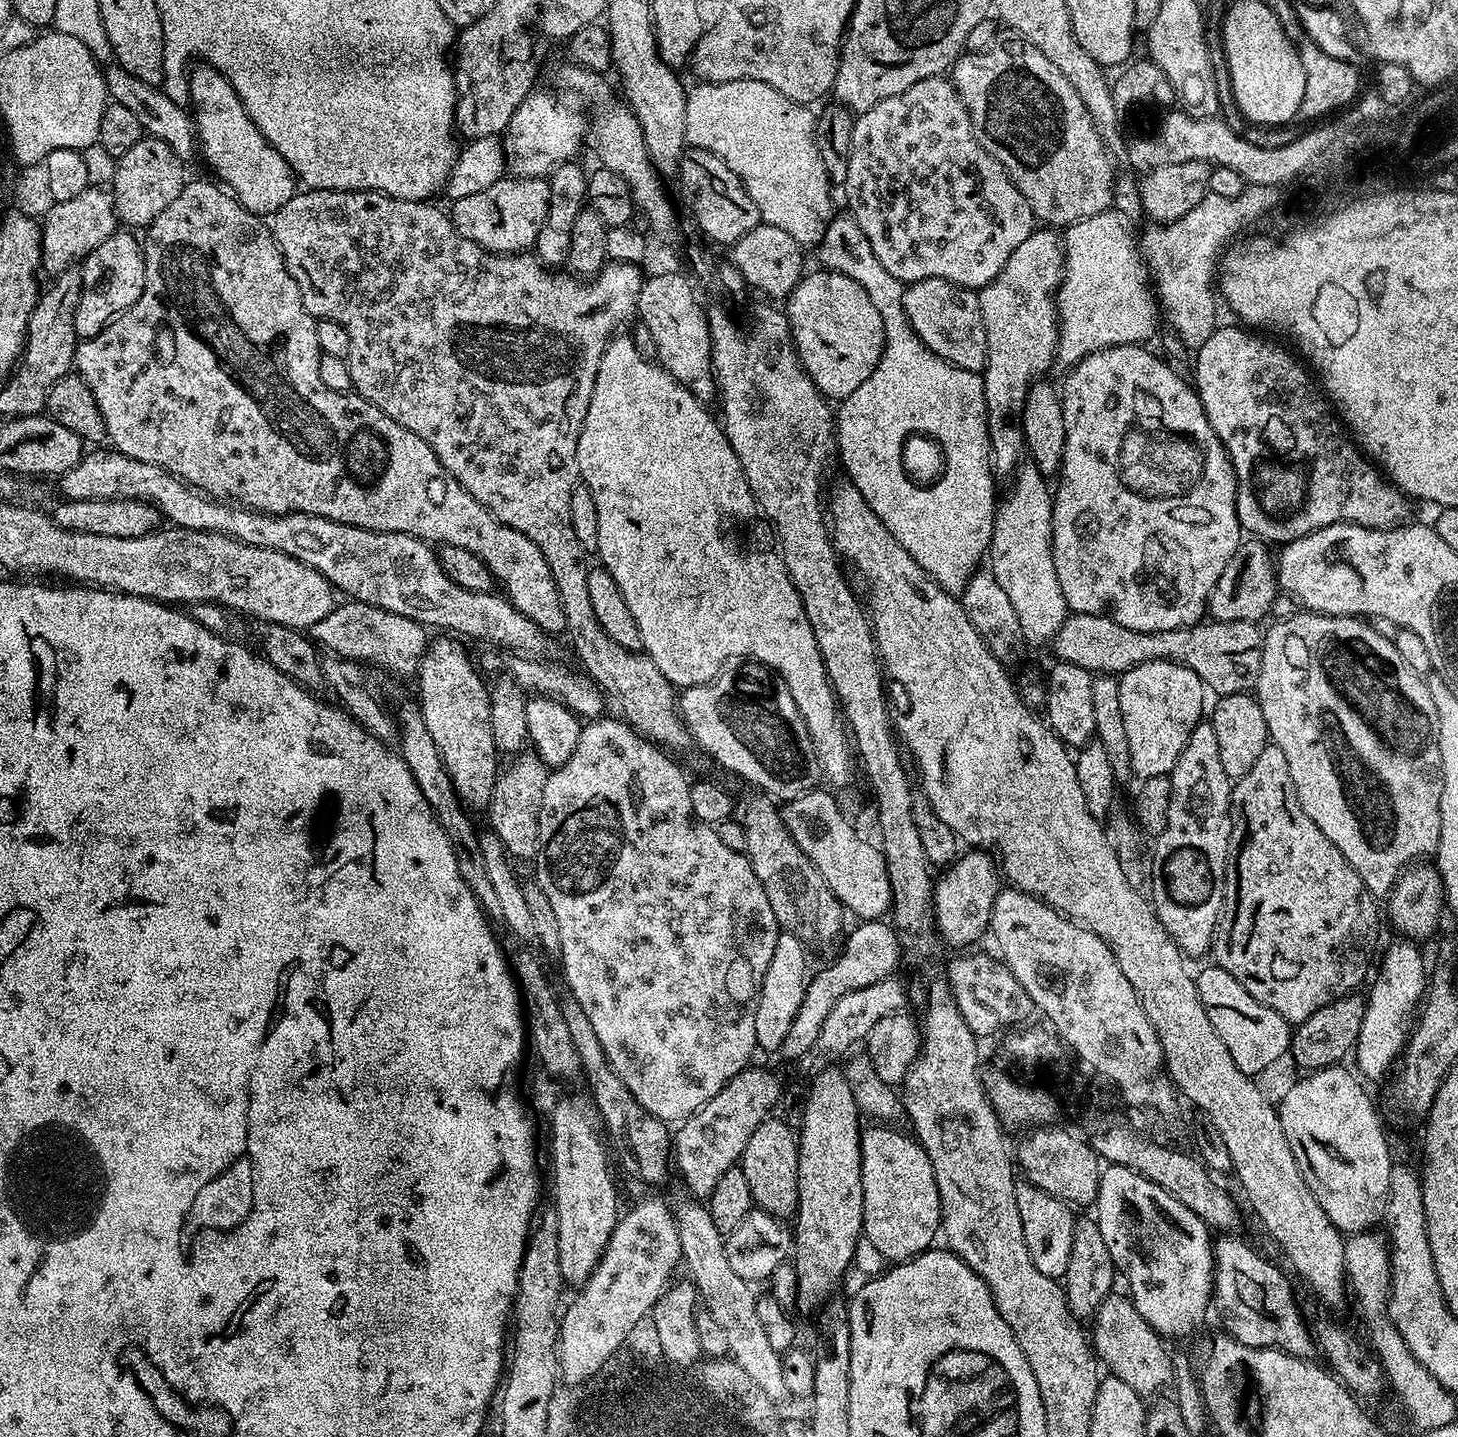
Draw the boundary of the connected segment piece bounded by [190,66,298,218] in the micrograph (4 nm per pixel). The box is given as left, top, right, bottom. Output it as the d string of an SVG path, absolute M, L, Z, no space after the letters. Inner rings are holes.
M196 66L191 69L190 72L190 115L196 126L196 138L198 141L198 150L204 154L205 160L208 162L209 166L212 167L213 172L216 174L215 179L219 181L221 185L231 195L235 196L237 202L243 206L243 208L248 209L248 211L254 213L255 216L259 216L261 218L271 218L273 214L278 211L282 206L286 206L286 202L288 201L288 197L290 194L295 193L298 188L298 181L295 175L290 174L290 169L285 160L280 159L280 155L277 152L272 150L272 147L268 143L266 143L263 136L257 133L256 127L254 126L254 122L248 119L248 115L246 114L246 110L240 104L240 100L236 95L234 95L232 87L230 86L230 82L225 80L224 76L221 72L215 70L209 70L204 66Z

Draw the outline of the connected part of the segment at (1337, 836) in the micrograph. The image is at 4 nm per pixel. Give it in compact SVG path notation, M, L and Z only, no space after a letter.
M1297 611L1297 616L1288 616L1281 624L1273 626L1269 632L1263 633L1264 649L1262 650L1262 666L1260 677L1254 689L1257 702L1262 706L1262 718L1266 718L1266 726L1271 743L1286 754L1286 763L1290 765L1290 778L1294 782L1294 790L1298 794L1298 802L1302 810L1342 850L1346 862L1354 866L1354 870L1362 878L1365 888L1373 897L1384 898L1396 885L1396 878L1413 862L1433 855L1440 841L1442 814L1442 758L1438 746L1438 730L1436 729L1436 711L1434 698L1430 698L1428 680L1420 677L1412 669L1412 664L1400 653L1400 648L1388 636L1383 636L1376 628L1371 628L1367 619L1359 616L1327 616L1321 612Z

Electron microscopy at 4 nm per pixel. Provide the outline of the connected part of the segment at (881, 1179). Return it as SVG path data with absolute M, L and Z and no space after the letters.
M876 1124L861 1133L862 1188L863 1188L863 1237L872 1242L874 1248L889 1263L903 1263L927 1251L935 1236L939 1235L940 1195L934 1178L930 1158L918 1140L904 1135L890 1126Z

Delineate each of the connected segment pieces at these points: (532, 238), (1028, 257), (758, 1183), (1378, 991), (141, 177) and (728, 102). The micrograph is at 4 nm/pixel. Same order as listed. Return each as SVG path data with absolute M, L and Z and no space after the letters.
M505 178L494 182L494 186L486 186L486 190L478 190L478 194L469 194L467 198L451 201L452 226L458 234L462 234L462 238L470 238L470 242L482 246L487 252L520 254L535 245L538 234L546 222L549 202L550 186L547 179Z
M1048 226L1037 227L1021 242L1018 250L1006 258L1006 266L987 284L979 289L980 313L986 330L986 366L982 373L986 390L986 410L988 411L988 429L992 447L992 471L997 477L1011 477L1025 455L1024 431L1020 425L1026 394L1035 380L1041 379L1056 359L1056 343L1060 337L1060 326L1056 319L1056 292L1064 278L1066 253L1059 235L1055 236Z
M769 1118L756 1127L750 1134L750 1142L746 1142L744 1155L740 1157L738 1166L746 1174L746 1182L750 1182L750 1194L753 1205L759 1206L771 1216L792 1218L796 1214L798 1202L798 1158L800 1145L797 1133L788 1124Z
M1400 943L1404 944L1389 946L1388 953L1385 954L1384 961L1380 964L1380 973L1377 974L1376 981L1372 984L1372 993L1367 993L1366 996L1362 1030L1358 1034L1354 1049L1356 1064L1361 1072L1359 1075L1365 1081L1380 1079L1383 1081L1393 1071L1414 1027L1418 1005L1426 995L1424 956L1416 949L1419 947L1415 943Z
M145 138L134 142L126 154L122 154L115 161L116 169L112 172L112 201L116 207L116 219L121 225L129 229L147 229L149 224L182 194L186 183L184 176L185 161L166 146L166 142Z
M735 80L734 82L722 82L721 84L700 82L695 86L697 87L696 89L691 89L688 92L688 101L686 102L687 143L693 148L701 148L707 152L713 152L718 158L722 158L722 162L726 162L726 166L730 166L730 170L734 170L734 174L738 174L738 178L744 183L744 189L748 191L750 198L754 198L754 206L758 206L758 214L763 223L770 226L778 226L778 230L786 230L786 234L790 234L790 238L794 238L794 242L798 242L801 248L805 250L815 249L816 245L822 242L822 234L826 234L826 226L832 220L834 209L832 209L831 192L833 189L830 187L826 170L822 166L822 158L818 158L816 121L814 112L812 112L813 109L786 98L786 94L774 90L774 86L757 80Z

